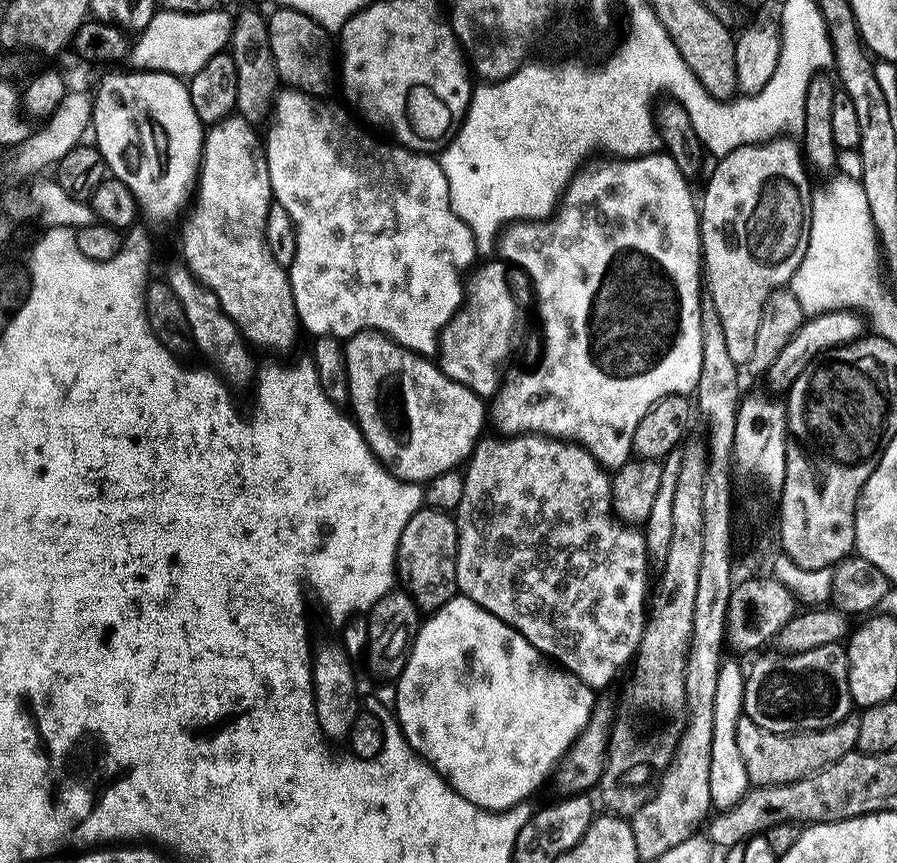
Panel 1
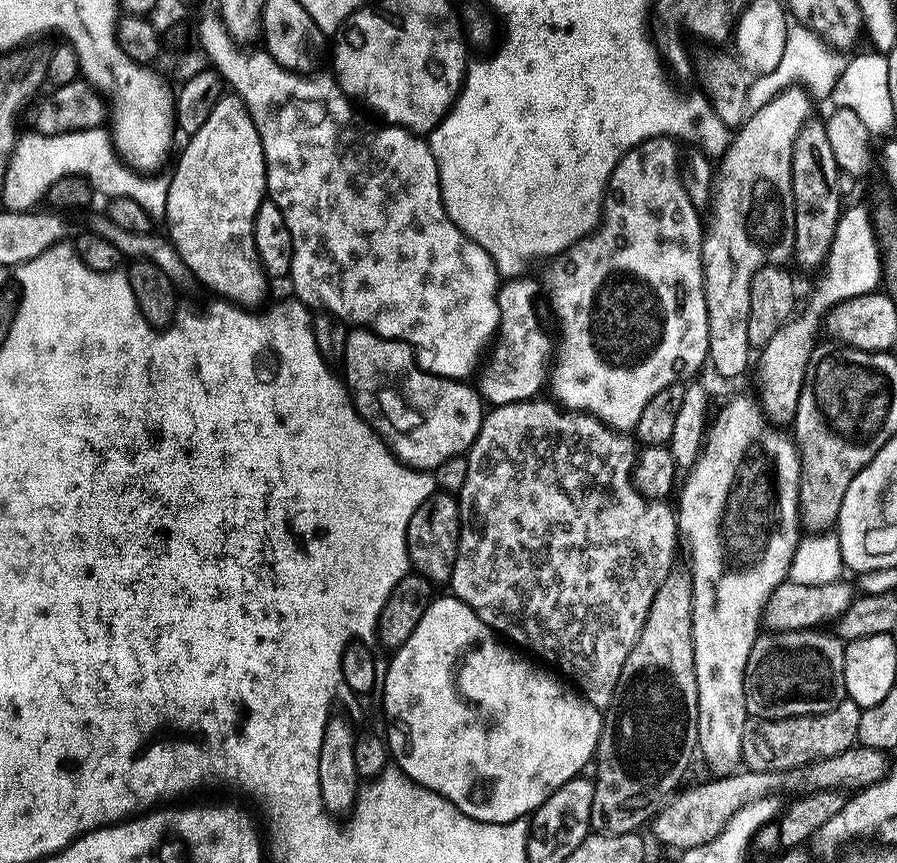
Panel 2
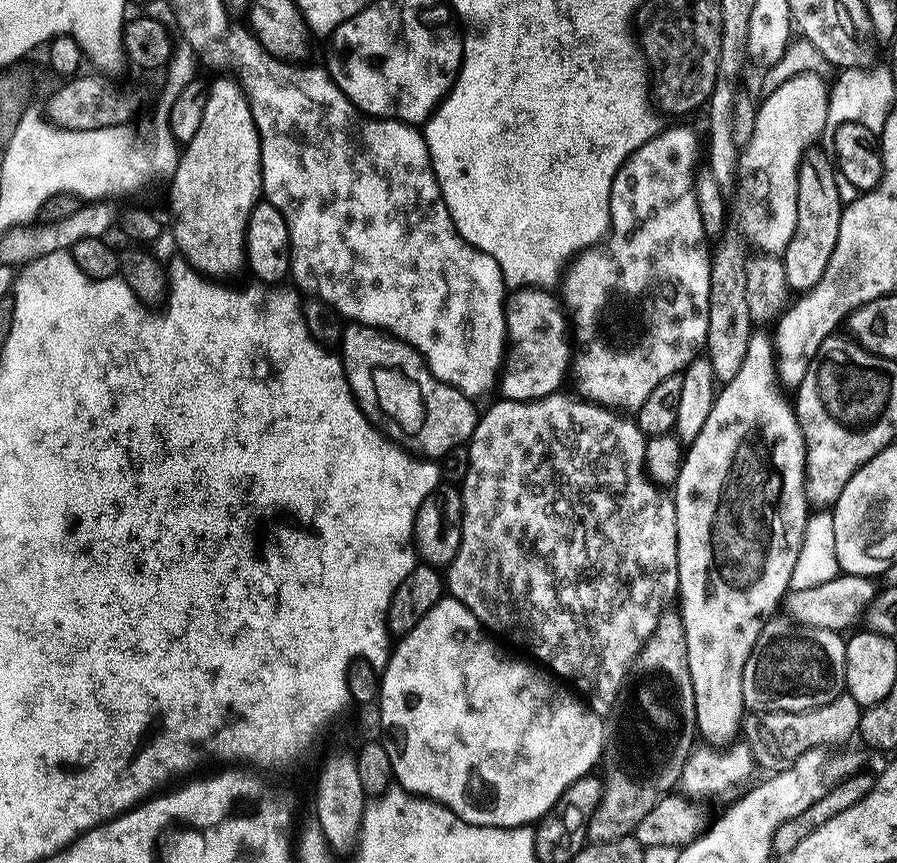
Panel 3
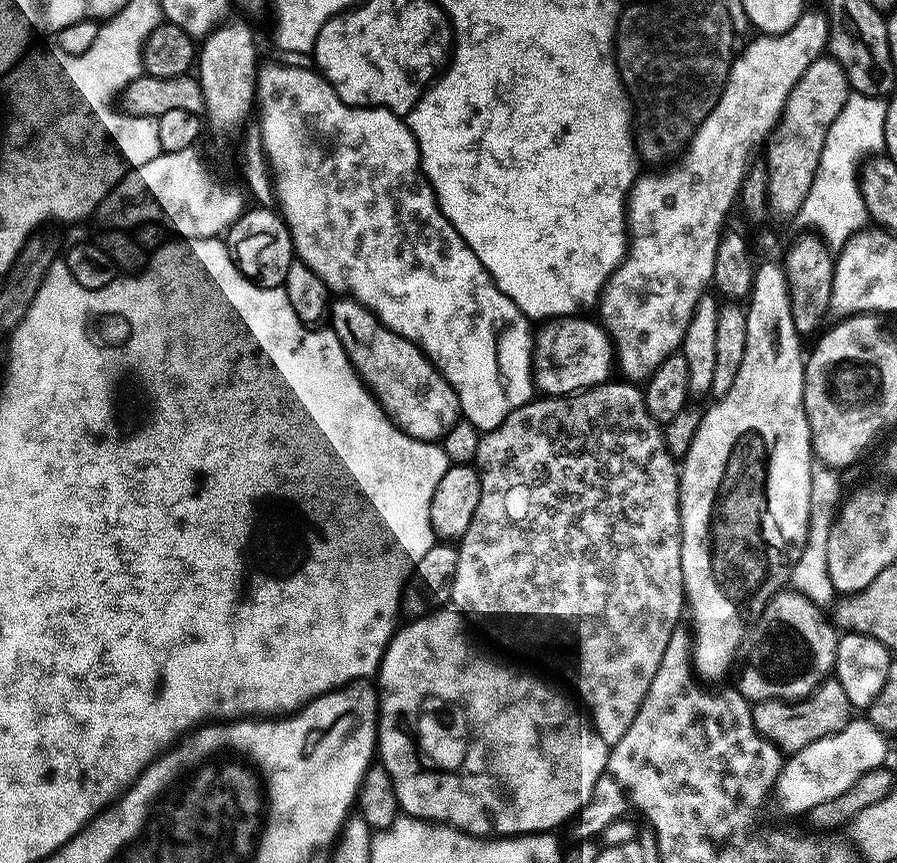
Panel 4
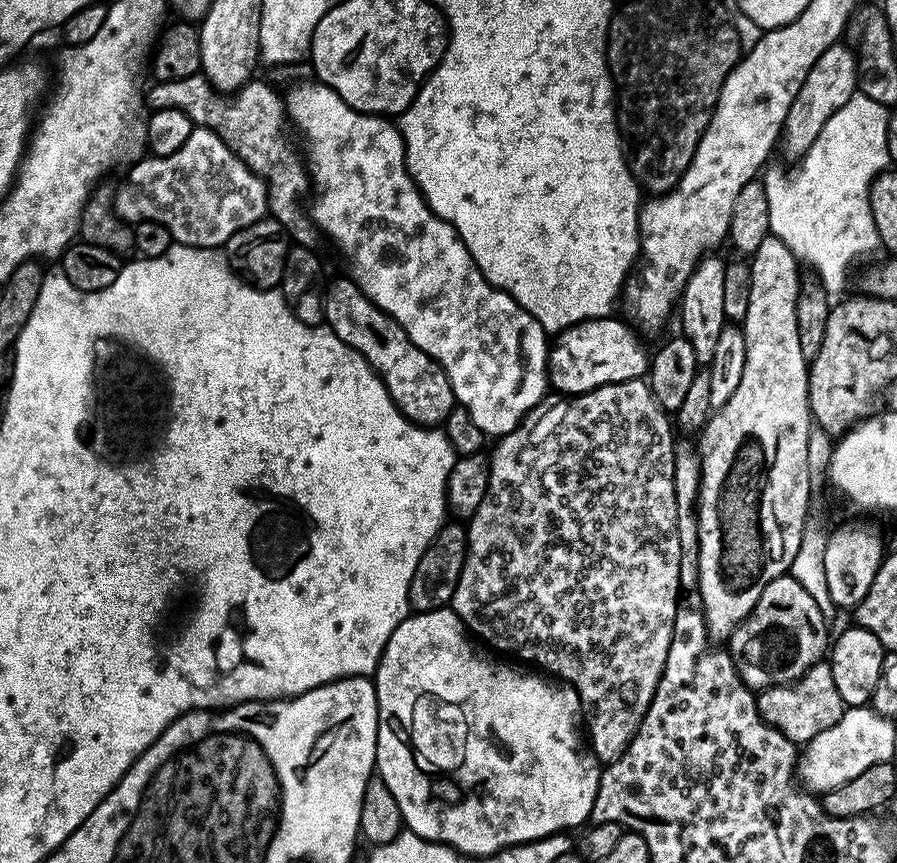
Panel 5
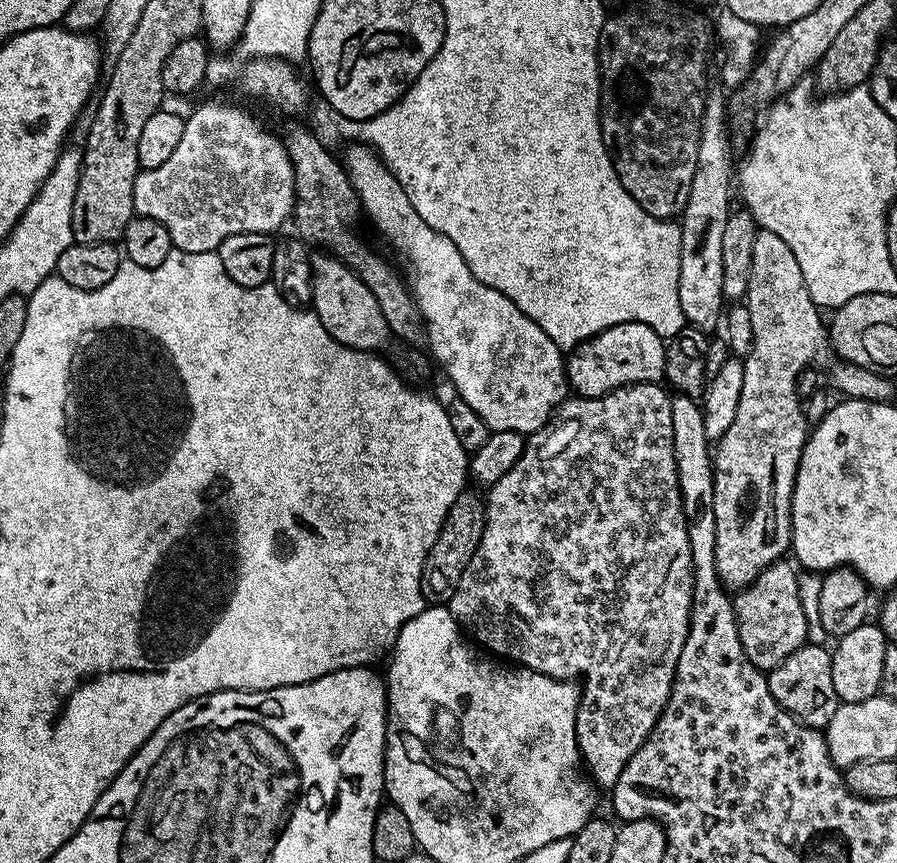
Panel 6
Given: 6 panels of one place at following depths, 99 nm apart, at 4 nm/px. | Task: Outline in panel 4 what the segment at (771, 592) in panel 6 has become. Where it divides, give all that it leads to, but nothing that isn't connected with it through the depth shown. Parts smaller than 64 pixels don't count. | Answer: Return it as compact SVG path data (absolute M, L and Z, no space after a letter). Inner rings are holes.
M795 590L777 592L755 621L738 690L749 702L803 700L833 675L837 639L831 619L814 601Z

